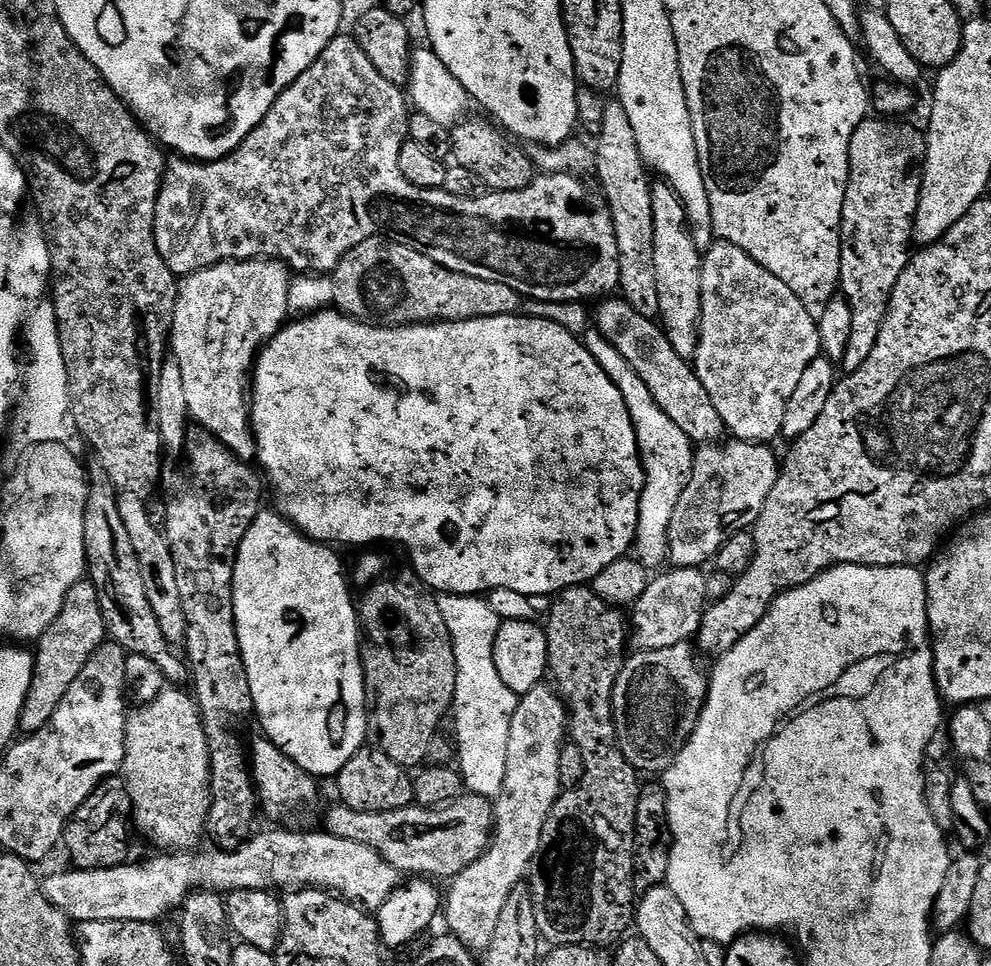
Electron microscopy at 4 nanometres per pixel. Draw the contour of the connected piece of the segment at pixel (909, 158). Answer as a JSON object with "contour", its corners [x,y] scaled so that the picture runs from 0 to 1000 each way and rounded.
{"contour":[[[877,122],[869,126],[858,143],[856,196],[848,231],[848,298],[862,329],[858,354],[850,374],[853,386],[866,383],[870,375],[878,371],[896,324],[902,296],[922,261],[920,239],[928,208],[928,189],[932,187],[932,160],[936,146],[929,134],[927,137],[922,129],[912,127],[916,126],[908,122]]]}

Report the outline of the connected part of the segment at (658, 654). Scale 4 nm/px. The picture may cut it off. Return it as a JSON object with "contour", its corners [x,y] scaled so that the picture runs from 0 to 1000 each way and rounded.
{"contour":[[[697,666],[659,675],[643,674],[638,678],[631,682],[630,693],[623,698],[620,710],[618,738],[622,744],[622,763],[628,781],[641,793],[643,800],[668,801],[681,789],[684,781],[688,781],[688,776],[700,760],[706,736],[710,734],[710,724],[714,722],[716,708],[712,703],[712,694],[710,698],[710,692],[706,688],[707,680]]]}

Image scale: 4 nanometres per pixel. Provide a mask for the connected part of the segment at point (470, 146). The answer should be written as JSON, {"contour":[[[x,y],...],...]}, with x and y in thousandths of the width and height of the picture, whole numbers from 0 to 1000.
{"contour":[[[472,122],[455,134],[455,165],[461,166],[474,181],[481,182],[489,190],[488,195],[497,200],[529,197],[543,181],[538,163],[532,161],[527,154],[520,153],[516,149],[518,146],[499,127],[491,127]]]}

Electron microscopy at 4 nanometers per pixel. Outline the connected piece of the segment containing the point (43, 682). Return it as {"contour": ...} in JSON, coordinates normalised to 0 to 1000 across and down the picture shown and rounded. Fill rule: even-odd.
{"contour":[[[86,598],[80,600],[67,615],[67,623],[54,640],[51,648],[41,656],[34,667],[34,698],[30,706],[30,714],[26,718],[26,727],[22,731],[19,757],[31,760],[42,756],[50,743],[54,743],[54,735],[63,731],[63,723],[67,723],[71,710],[75,710],[75,702],[83,698],[87,685],[107,665],[107,651],[103,627],[99,623],[99,611],[93,601]]]}

